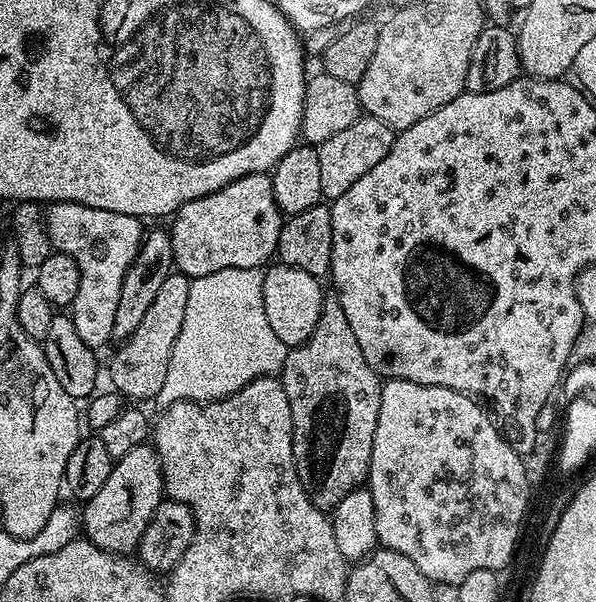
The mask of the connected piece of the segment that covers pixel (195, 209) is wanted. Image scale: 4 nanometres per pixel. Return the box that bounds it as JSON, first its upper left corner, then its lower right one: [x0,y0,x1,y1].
[168,172,283,279]

